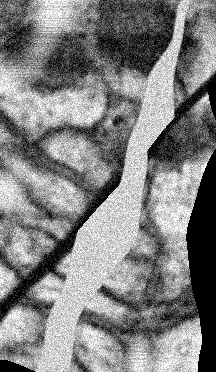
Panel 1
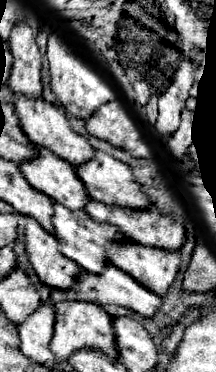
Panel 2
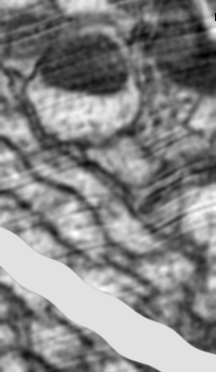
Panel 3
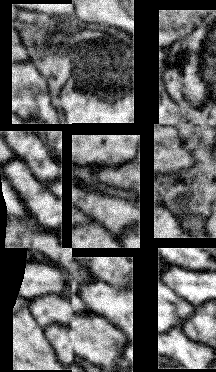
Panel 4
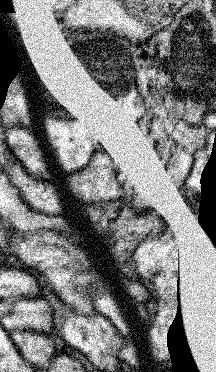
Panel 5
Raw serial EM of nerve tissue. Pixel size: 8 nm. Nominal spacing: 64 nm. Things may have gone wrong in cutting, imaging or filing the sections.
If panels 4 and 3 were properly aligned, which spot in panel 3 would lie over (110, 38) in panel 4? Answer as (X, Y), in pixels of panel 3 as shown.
(100, 31)

